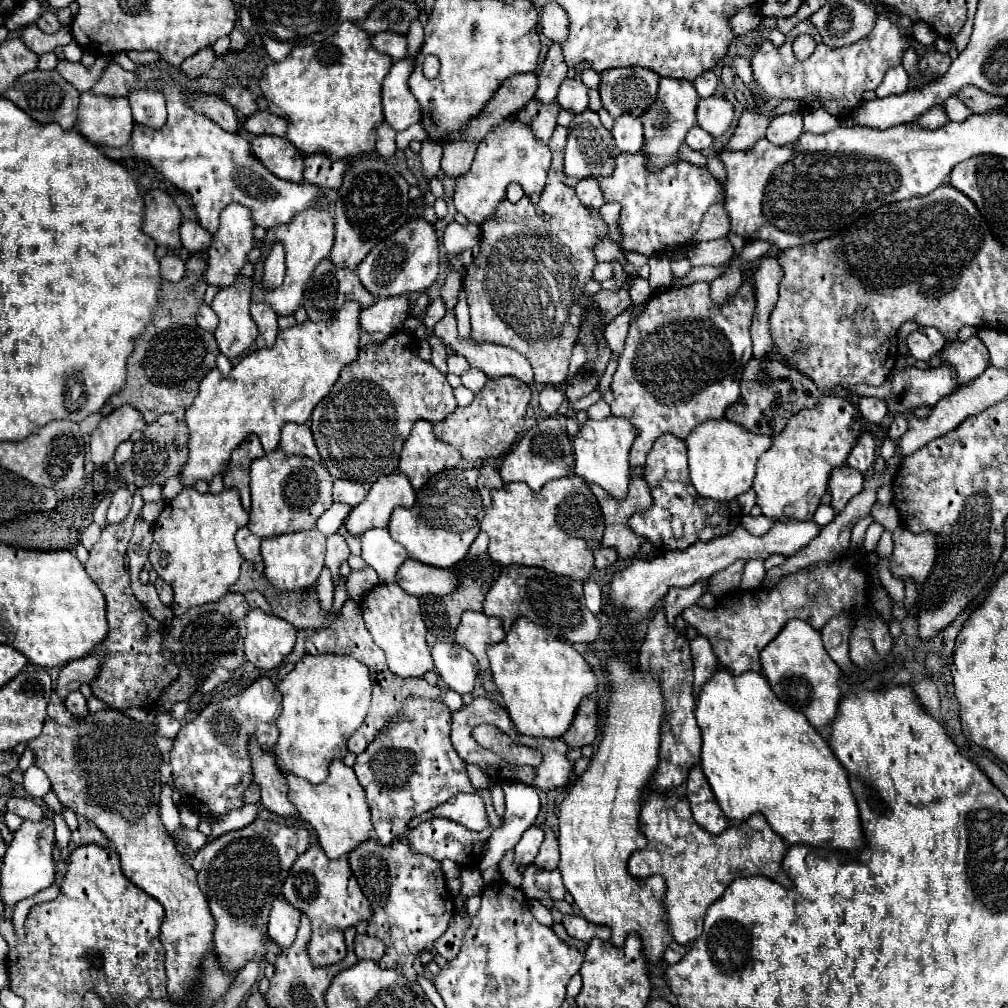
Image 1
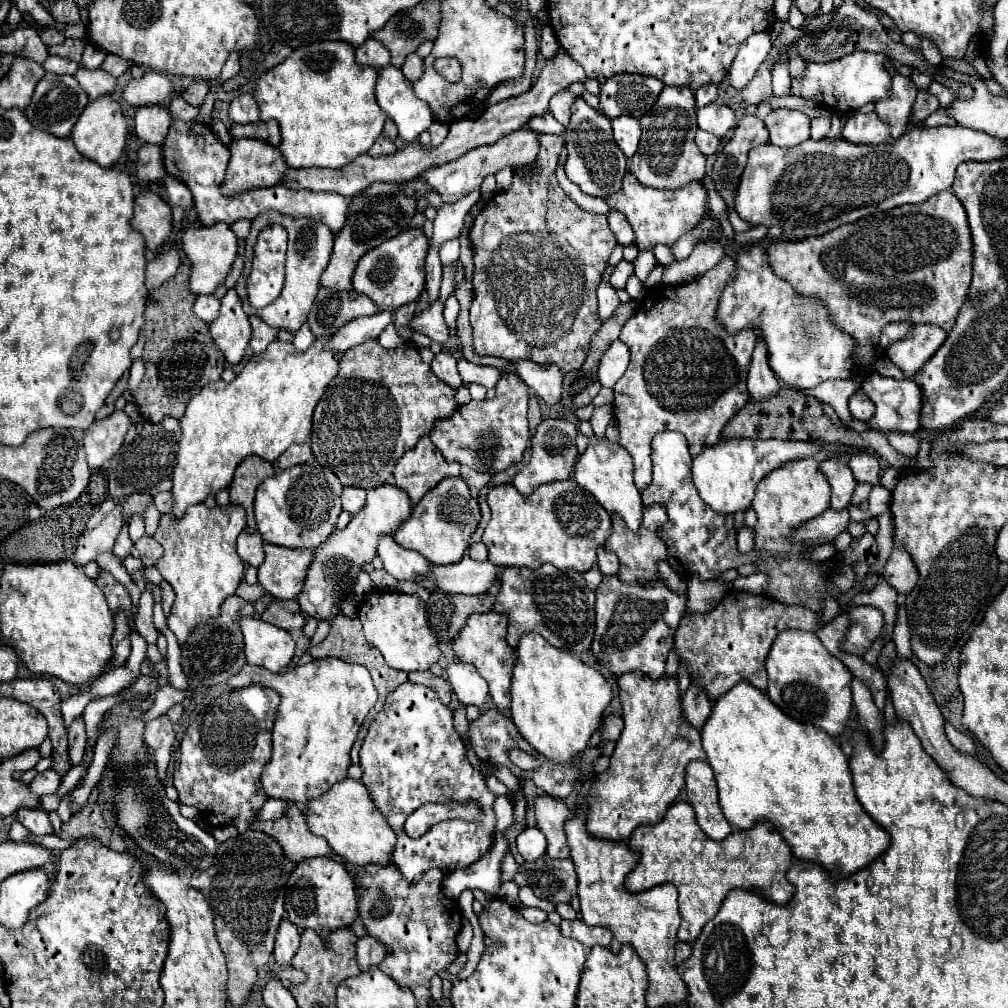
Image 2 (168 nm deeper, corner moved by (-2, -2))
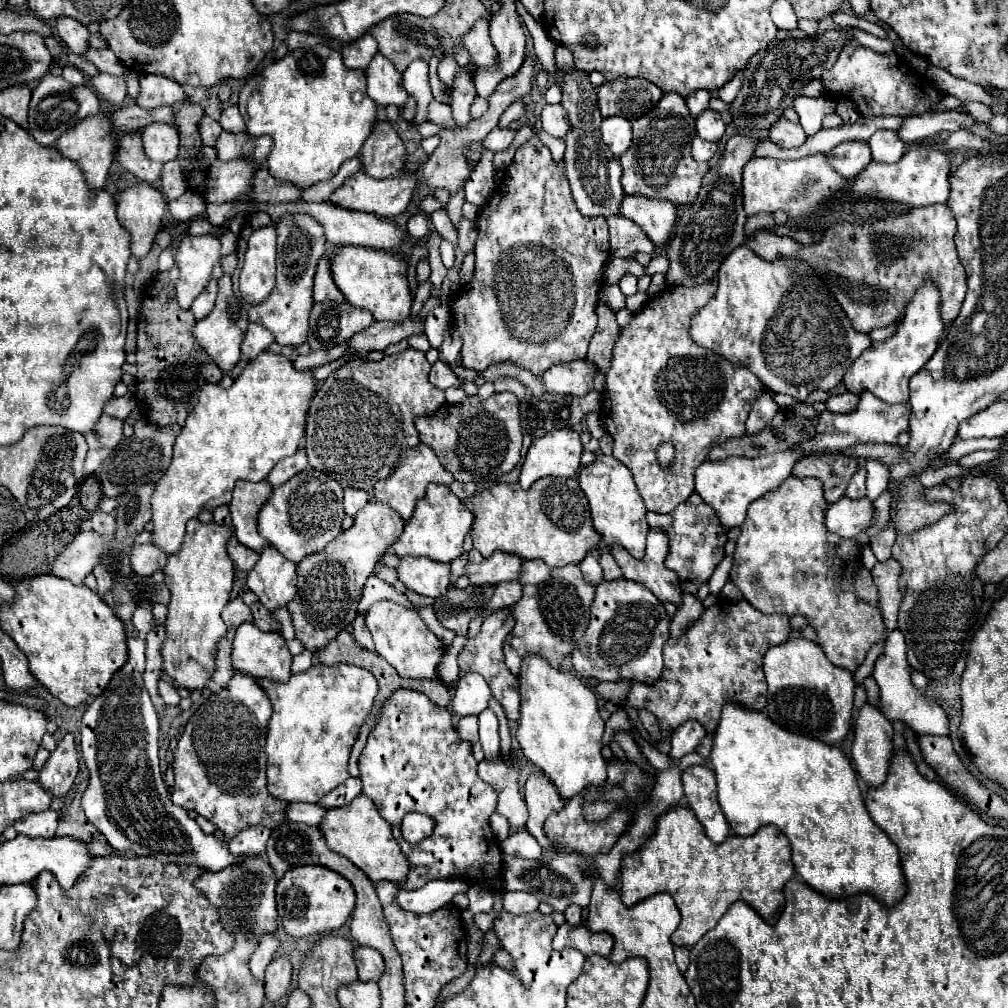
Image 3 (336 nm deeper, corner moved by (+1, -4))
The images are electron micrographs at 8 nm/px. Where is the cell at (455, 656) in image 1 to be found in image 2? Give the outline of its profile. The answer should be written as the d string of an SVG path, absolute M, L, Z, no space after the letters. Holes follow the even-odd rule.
M458 660L458 662L448 662L444 670L446 670L448 682L450 682L454 694L458 696L458 700L464 706L468 706L468 704L482 706L486 702L488 684L474 666Z

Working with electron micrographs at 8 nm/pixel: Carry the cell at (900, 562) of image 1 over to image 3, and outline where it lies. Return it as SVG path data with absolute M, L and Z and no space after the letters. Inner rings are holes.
M891 558L887 562L877 562L871 570L873 582L879 594L879 610L887 630L897 628L897 612L901 604L899 596L899 564Z

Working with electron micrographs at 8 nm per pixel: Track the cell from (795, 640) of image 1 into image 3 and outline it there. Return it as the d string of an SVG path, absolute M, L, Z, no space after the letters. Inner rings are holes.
M793 638L773 646L765 654L763 668L769 684L767 706L763 712L777 726L825 744L837 744L847 736L855 696L853 674L831 664L815 642Z

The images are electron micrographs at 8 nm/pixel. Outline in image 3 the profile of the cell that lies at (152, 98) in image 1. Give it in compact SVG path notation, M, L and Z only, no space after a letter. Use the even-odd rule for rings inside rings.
M149 124L147 128L143 128L143 148L151 160L175 160L179 152L179 134L171 124Z

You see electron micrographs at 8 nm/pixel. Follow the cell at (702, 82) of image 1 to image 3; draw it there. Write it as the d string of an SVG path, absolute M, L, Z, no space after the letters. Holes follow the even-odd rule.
M707 90L693 92L691 96L685 96L685 104L687 104L691 116L697 118L703 110L707 110L707 104L709 104L709 92L707 92Z

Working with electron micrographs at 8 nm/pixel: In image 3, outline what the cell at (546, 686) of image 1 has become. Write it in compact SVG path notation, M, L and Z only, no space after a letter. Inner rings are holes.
M527 656L521 664L521 720L517 728L519 746L535 766L539 766L563 800L585 792L583 816L585 820L601 822L611 816L617 808L625 808L627 796L623 788L611 786L611 792L601 794L601 786L607 780L607 762L601 754L603 750L603 730L605 722L597 710L595 692L571 672L555 670L541 656Z

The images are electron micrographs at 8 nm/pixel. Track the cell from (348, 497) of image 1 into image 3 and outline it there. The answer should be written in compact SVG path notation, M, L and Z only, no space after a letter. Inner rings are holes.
M343 488L343 492L345 492L345 512L347 512L347 516L355 516L369 502L369 494L365 490Z

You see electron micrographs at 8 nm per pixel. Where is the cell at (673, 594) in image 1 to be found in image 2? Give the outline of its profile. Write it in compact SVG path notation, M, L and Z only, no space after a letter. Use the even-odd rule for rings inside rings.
M604 576L596 588L596 632L592 652L612 674L642 672L650 678L662 678L666 656L674 646L674 634L680 618L686 614L686 594L672 592L668 586L624 584L616 576ZM658 606L658 618L656 618ZM642 634L646 640L642 640Z

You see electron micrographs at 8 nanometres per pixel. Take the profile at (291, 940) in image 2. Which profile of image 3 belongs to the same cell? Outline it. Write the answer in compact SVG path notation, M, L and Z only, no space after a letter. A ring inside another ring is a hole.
M277 956L265 968L265 996L269 1002L279 1002L287 996L291 986L291 962L289 958Z

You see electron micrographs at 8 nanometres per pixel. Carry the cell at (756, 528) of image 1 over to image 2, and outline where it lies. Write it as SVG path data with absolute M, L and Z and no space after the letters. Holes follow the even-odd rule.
M742 526L738 532L738 550L740 552L750 552L754 548L754 528Z

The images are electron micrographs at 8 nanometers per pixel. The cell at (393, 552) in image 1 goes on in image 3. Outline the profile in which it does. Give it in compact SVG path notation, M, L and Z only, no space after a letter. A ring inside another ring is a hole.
M411 556L401 558L397 572L399 572L399 580L409 590L421 596L431 596L431 598L445 596L451 584L449 564L441 564L429 558L411 558Z

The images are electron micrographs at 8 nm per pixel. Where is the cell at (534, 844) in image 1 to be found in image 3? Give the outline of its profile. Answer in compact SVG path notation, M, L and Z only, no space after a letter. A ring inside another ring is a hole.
M519 830L515 834L509 834L501 842L501 850L503 850L503 854L529 858L529 860L537 860L537 858L543 856L543 850L539 848L537 840L527 830Z

